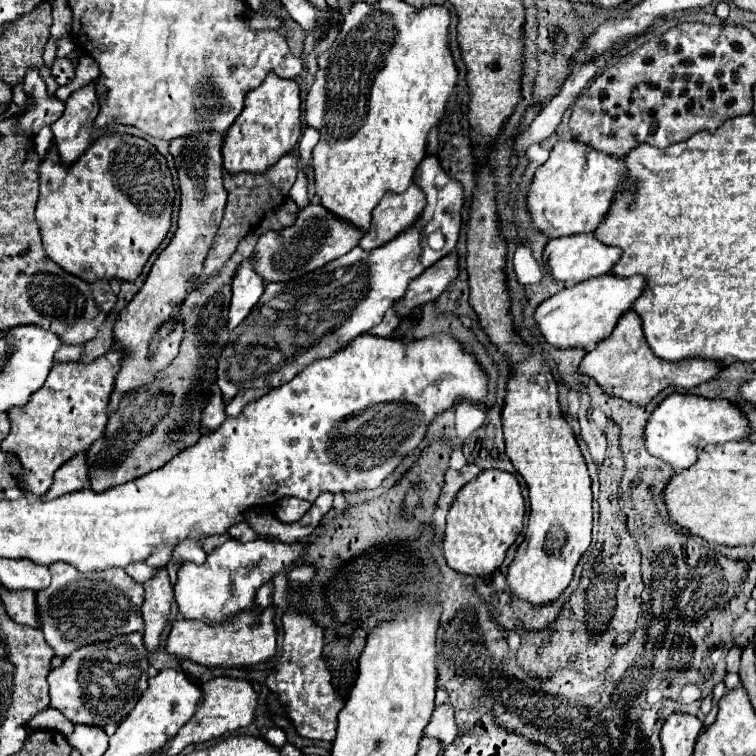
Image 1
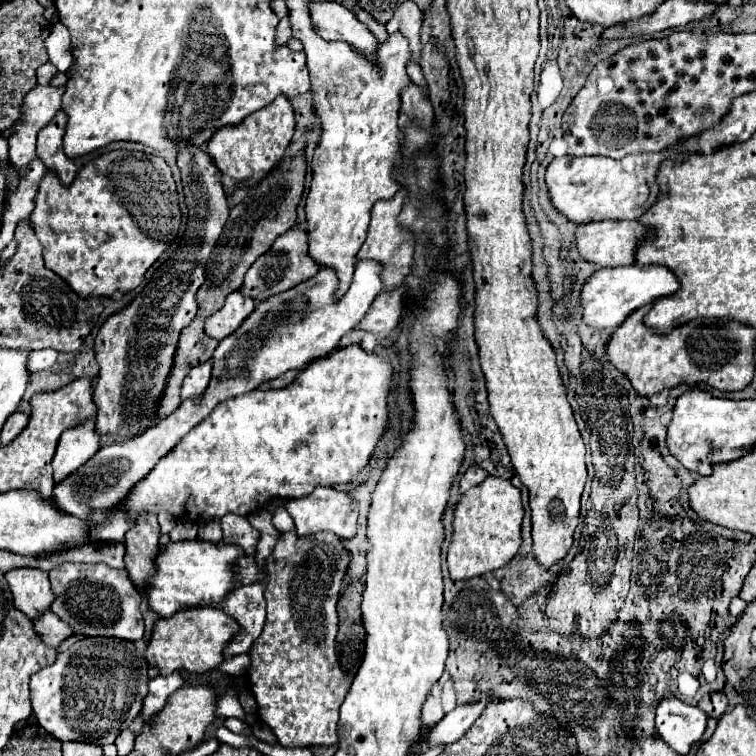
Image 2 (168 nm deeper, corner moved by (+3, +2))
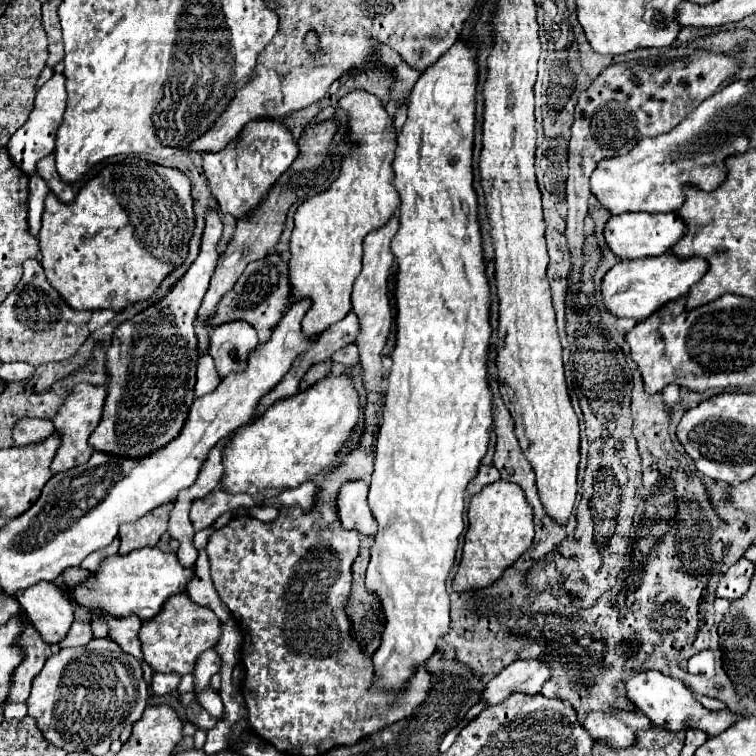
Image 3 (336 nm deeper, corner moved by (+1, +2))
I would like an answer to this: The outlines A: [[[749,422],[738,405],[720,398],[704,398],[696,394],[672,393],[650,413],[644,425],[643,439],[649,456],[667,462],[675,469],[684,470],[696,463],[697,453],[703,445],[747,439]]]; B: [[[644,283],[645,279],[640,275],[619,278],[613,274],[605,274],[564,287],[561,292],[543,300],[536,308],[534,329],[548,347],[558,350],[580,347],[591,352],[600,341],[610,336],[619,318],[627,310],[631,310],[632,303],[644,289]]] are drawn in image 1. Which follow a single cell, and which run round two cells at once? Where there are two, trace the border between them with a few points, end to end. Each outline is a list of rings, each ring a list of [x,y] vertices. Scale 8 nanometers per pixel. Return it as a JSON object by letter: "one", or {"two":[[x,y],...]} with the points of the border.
{"A":"one","B":"one"}

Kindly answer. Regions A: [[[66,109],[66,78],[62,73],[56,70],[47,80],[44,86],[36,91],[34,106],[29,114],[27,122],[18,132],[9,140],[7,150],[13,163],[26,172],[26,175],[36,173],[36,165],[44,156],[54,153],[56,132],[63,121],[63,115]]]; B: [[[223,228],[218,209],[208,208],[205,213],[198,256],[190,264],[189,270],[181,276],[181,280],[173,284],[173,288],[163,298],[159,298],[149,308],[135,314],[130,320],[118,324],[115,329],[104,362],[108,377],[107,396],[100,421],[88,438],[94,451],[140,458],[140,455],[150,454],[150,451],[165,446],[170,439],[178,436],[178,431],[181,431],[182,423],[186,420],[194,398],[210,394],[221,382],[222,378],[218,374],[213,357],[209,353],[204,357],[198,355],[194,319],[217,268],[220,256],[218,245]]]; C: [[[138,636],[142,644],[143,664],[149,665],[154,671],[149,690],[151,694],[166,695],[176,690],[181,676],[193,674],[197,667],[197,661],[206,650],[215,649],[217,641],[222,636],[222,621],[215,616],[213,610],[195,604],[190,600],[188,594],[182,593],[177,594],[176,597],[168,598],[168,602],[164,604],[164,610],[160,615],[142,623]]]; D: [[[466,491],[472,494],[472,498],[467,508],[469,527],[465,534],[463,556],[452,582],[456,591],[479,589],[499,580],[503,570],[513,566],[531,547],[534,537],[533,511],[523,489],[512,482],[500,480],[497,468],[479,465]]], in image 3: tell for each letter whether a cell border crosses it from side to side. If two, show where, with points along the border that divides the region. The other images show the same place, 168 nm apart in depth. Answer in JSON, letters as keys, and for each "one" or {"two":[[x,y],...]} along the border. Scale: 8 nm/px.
{"A":"one","B":{"two":[[199,356],[195,368],[195,382],[193,386],[193,392],[196,396]]},"C":{"two":[[154,673],[174,672],[179,677]]},"D":{"two":[[499,480],[488,483],[472,495]]}}

